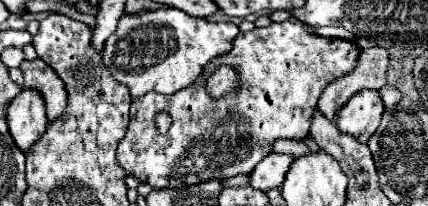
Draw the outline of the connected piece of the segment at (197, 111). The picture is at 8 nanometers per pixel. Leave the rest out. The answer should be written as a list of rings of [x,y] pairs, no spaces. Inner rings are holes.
[[[289,17],[283,23],[271,23],[263,29],[253,29],[251,33],[239,33],[235,37],[233,49],[207,63],[191,87],[181,89],[171,97],[147,93],[141,99],[133,99],[129,129],[117,147],[117,161],[127,173],[137,175],[153,189],[181,189],[209,179],[225,179],[229,177],[227,173],[231,173],[231,177],[241,173],[249,175],[255,165],[273,151],[271,147],[275,139],[305,139],[309,135],[311,119],[323,89],[335,79],[351,73],[357,65],[357,57],[359,47],[355,43],[319,37],[295,17]],[[219,65],[231,65],[239,75],[239,89],[235,89],[231,95],[225,95],[225,99],[213,99],[209,93],[205,93],[205,83]],[[157,111],[167,111],[173,117],[173,125],[165,135],[155,129]]]

